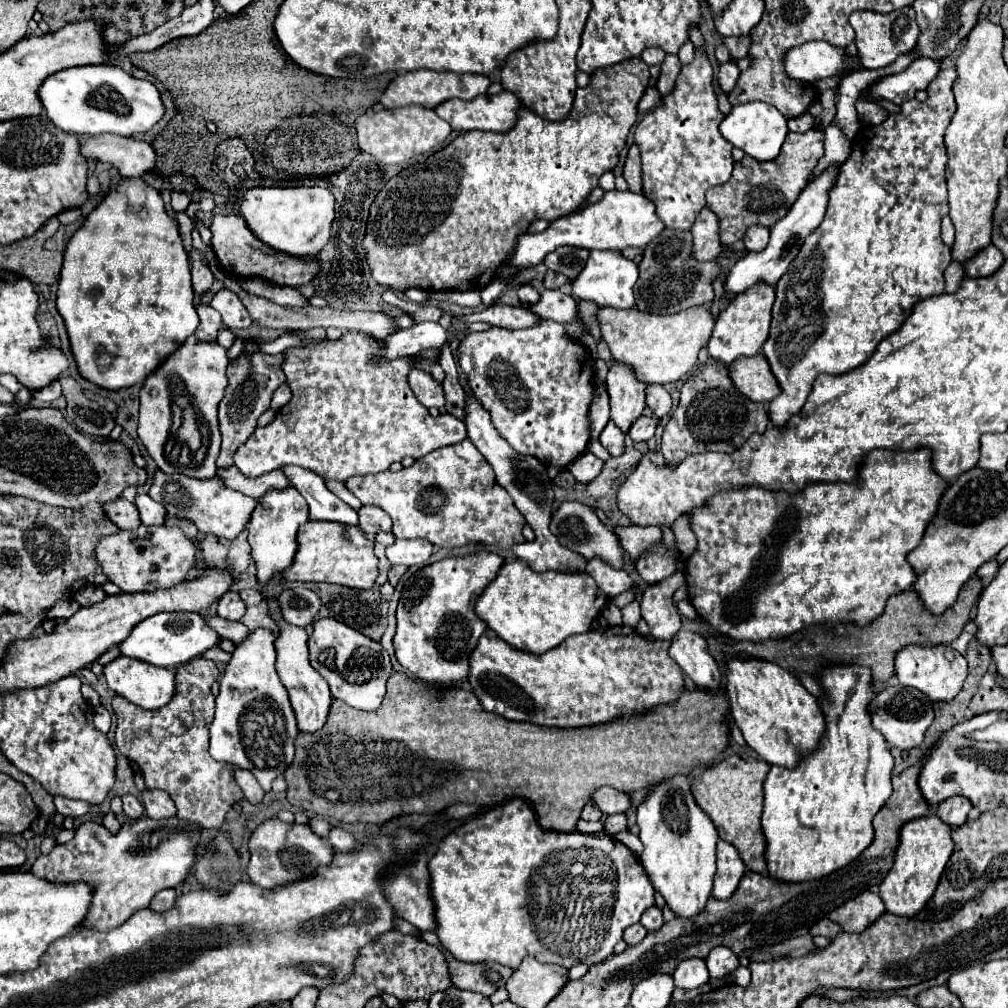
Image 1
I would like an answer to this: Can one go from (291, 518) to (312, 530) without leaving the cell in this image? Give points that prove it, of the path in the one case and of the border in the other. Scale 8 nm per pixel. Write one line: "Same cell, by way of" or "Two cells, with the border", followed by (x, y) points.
Two cells, with the border (281, 574), (294, 563), (294, 558), (298, 551), (298, 529), (301, 525), (306, 524), (309, 519)

